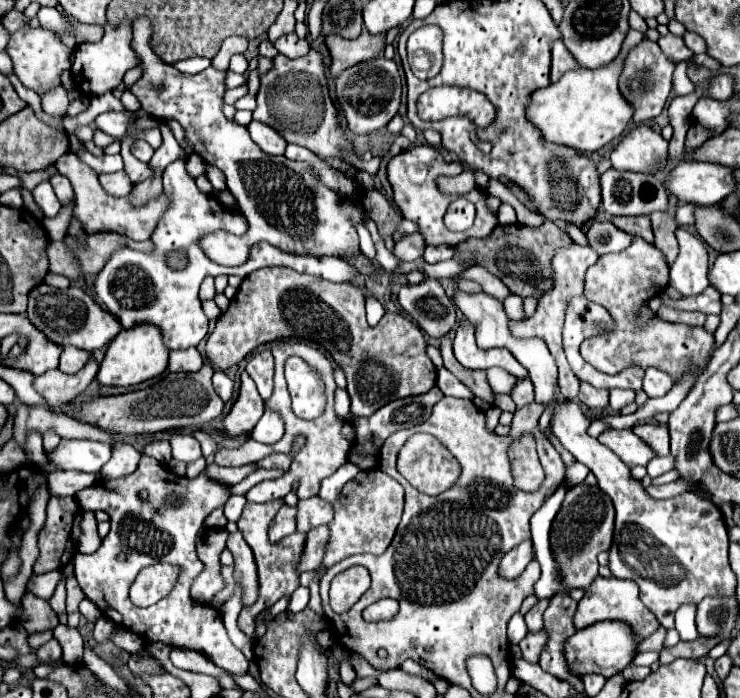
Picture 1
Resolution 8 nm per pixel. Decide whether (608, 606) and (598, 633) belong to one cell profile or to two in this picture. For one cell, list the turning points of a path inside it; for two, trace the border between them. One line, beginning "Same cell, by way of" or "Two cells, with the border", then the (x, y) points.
Two cells, with the border (576, 629), (583, 629), (605, 620), (616, 620), (625, 623), (626, 627), (629, 627), (630, 631), (634, 634), (634, 639), (639, 639), (640, 641)

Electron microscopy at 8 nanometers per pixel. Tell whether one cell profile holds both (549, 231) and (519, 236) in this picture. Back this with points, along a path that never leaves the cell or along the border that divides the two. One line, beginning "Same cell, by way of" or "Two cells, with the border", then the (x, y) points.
Same cell, by way of (534, 235)

